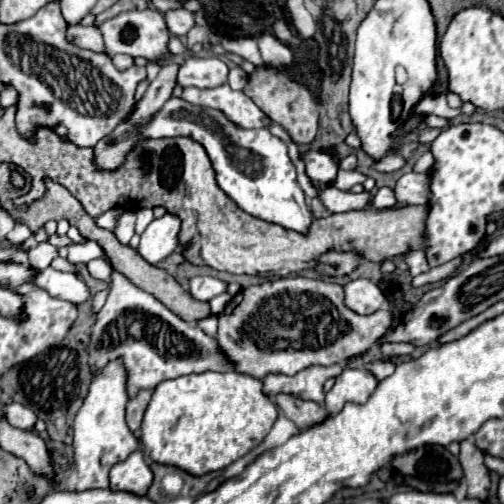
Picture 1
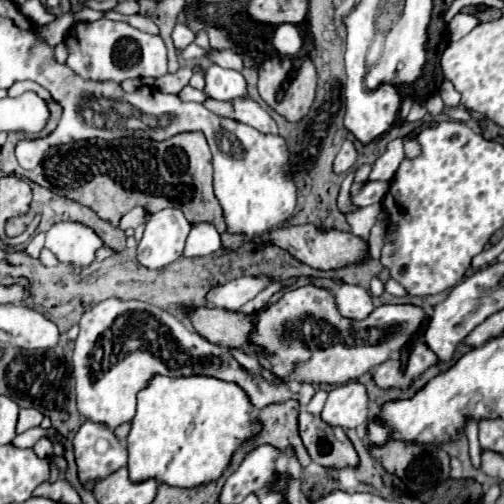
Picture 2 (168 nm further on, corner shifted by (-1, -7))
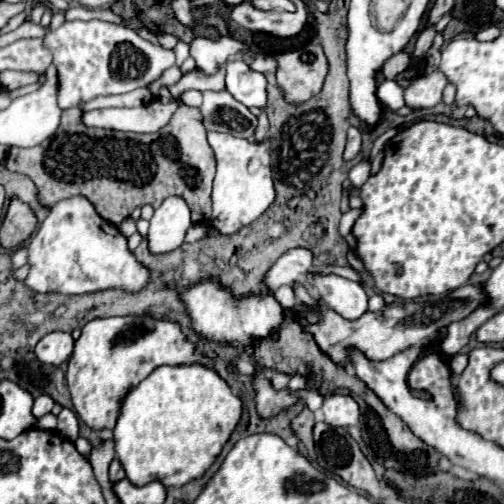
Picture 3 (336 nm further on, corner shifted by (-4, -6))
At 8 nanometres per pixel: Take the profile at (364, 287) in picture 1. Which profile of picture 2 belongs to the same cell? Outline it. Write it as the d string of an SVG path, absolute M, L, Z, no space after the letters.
M341 284L339 292L335 294L335 300L339 312L345 318L353 318L353 320L367 318L375 308L371 294L365 288L353 284Z

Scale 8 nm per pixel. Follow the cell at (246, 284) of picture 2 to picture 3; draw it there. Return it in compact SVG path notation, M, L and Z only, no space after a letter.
M306 247L288 249L268 271L268 289L276 291L280 285L290 285L296 279L302 279L312 267L312 251Z

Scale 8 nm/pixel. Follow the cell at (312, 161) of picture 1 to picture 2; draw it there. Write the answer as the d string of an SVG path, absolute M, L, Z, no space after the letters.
M345 140L345 144L341 146L339 154L335 156L335 164L333 164L333 172L335 174L343 174L347 172L357 160L357 152L355 152L355 146L351 140Z

